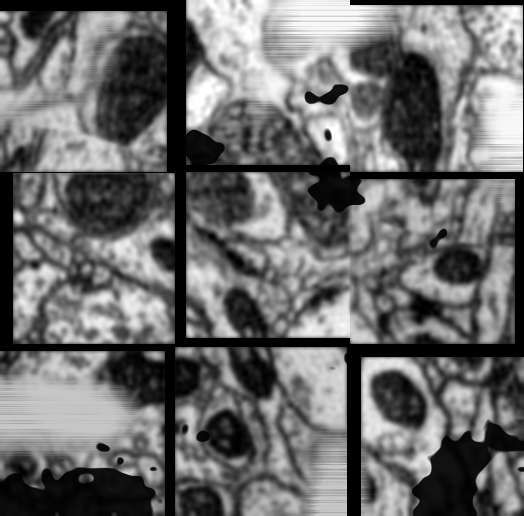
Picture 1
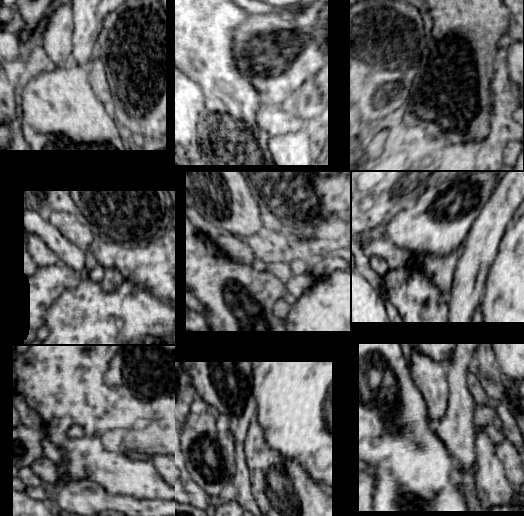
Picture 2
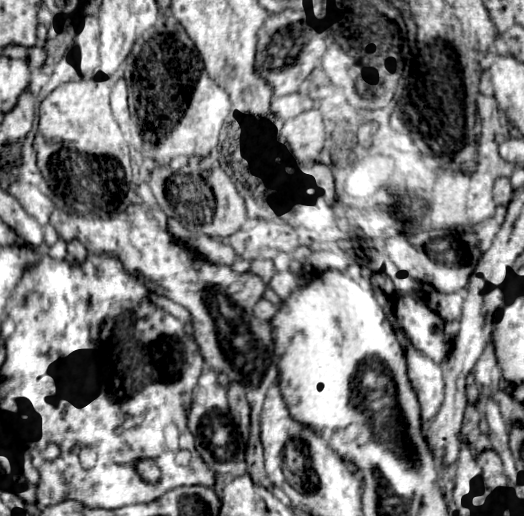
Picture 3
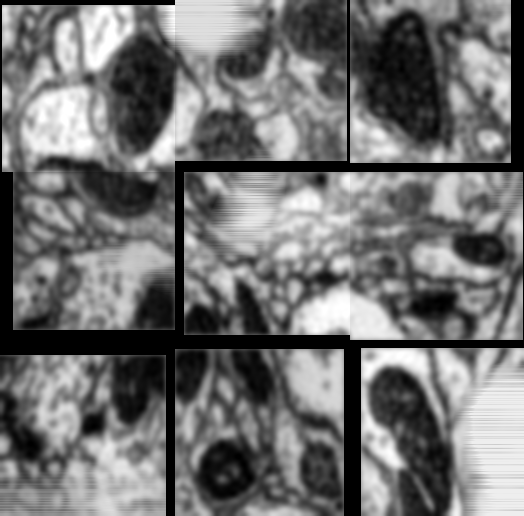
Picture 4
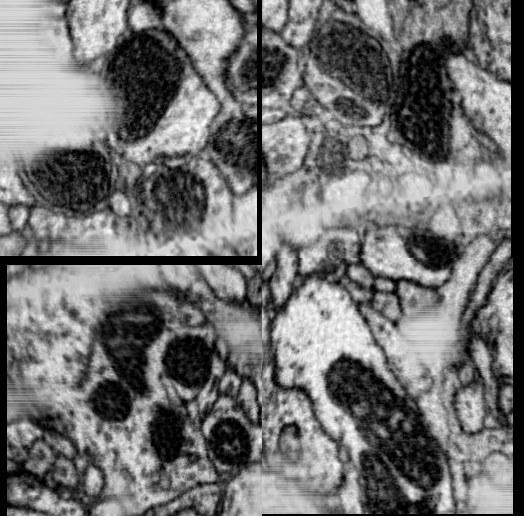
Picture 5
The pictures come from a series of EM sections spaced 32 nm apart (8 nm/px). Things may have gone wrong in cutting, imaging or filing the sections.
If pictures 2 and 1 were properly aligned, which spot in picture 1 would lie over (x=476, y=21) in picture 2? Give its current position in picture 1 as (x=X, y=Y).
(x=441, y=41)

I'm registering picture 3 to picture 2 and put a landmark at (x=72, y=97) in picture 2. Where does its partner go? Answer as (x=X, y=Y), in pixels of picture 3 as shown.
(x=89, y=111)

